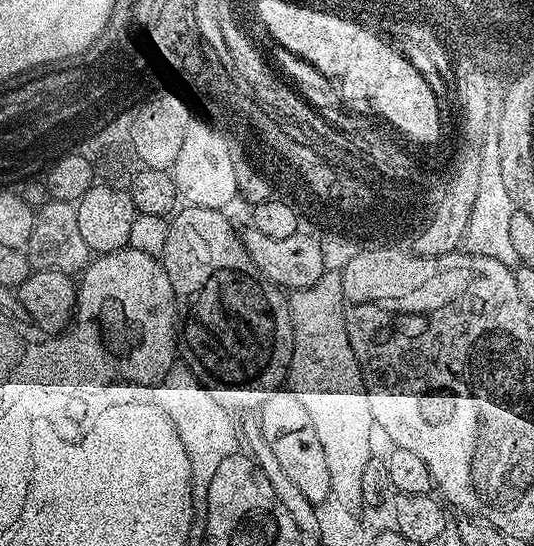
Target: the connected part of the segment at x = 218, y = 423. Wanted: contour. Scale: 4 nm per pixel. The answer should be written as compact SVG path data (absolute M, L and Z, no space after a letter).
M173 364L164 381L159 383L155 389L155 400L163 403L164 407L171 411L172 418L176 420L176 425L180 426L180 429L177 430L178 436L190 456L192 501L197 507L207 507L208 489L210 488L210 480L214 480L214 471L218 468L218 464L222 464L226 455L237 453L237 419L229 410L222 408L222 404L218 404L218 400L214 400L214 396L205 386L200 385L200 381L192 375L189 366Z

